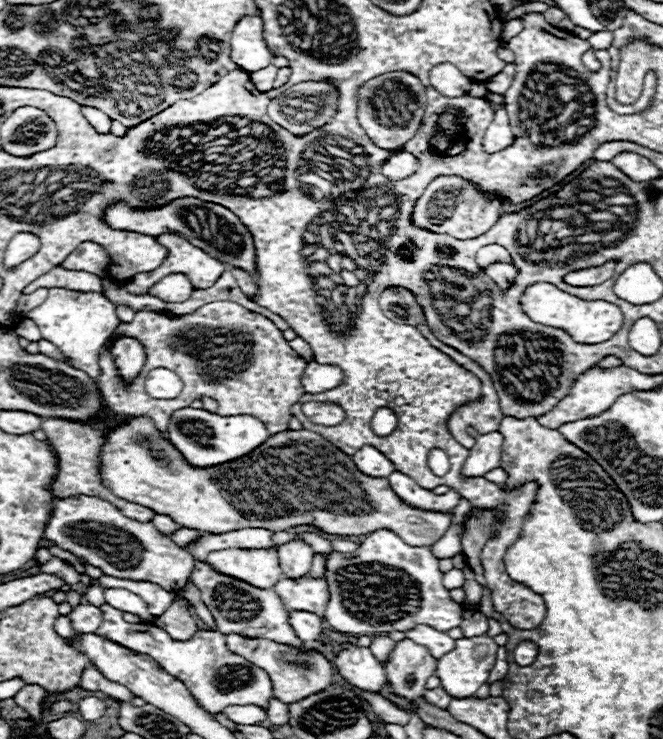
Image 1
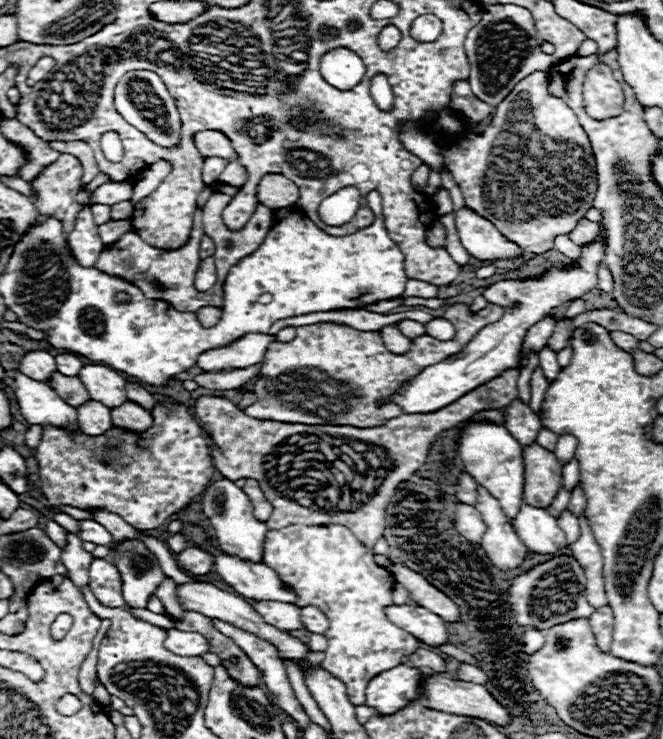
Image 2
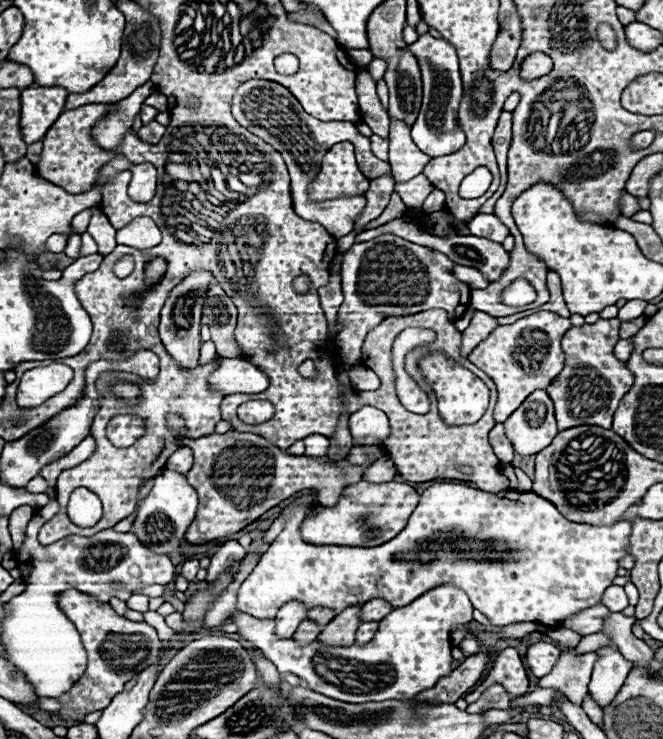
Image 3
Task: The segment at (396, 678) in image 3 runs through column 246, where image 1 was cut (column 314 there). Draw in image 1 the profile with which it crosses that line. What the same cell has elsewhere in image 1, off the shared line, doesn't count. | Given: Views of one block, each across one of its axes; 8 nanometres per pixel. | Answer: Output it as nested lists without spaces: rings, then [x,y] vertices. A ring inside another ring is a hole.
[[[296,610],[296,612],[290,612],[290,626],[294,628],[296,636],[302,640],[302,642],[314,642],[318,640],[318,636],[322,634],[322,620],[310,612],[304,612],[304,610]]]

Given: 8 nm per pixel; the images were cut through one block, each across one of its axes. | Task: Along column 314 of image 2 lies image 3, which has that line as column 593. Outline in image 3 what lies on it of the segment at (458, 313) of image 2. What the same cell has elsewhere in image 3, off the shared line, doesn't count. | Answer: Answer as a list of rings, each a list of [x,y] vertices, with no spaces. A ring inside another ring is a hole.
[[[598,320],[594,324],[584,324],[580,328],[570,328],[562,338],[562,350],[566,354],[564,370],[554,378],[546,392],[554,400],[556,420],[560,430],[574,426],[596,424],[602,428],[612,426],[614,410],[618,408],[622,396],[632,388],[632,374],[624,368],[624,362],[618,360],[608,348],[614,348],[620,340],[620,320]]]

